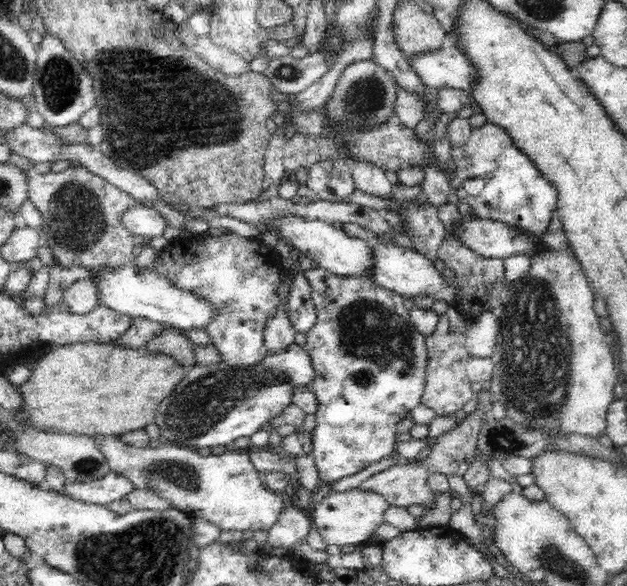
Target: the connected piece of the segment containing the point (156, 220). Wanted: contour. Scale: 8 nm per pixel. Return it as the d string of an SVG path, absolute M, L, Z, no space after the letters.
M142 203L126 208L119 218L120 225L134 237L140 235L147 239L162 236L168 227L160 213Z

